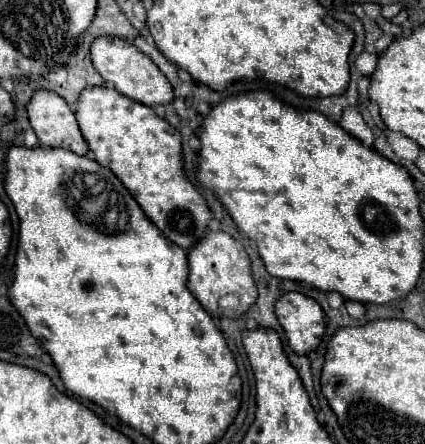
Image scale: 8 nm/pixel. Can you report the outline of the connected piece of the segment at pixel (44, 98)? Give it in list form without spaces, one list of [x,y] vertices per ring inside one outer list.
[[[35,90],[25,110],[41,146],[67,148],[79,156],[85,156],[89,152],[77,126],[75,114],[55,92]]]

